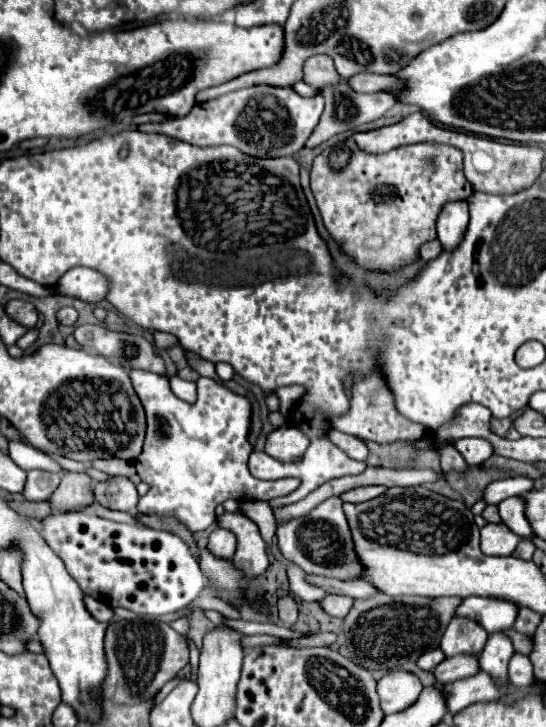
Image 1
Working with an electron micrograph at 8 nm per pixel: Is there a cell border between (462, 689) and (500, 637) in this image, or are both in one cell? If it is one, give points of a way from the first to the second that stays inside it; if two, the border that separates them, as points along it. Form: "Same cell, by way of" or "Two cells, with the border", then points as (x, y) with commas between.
Two cells, with the border (480, 671), (487, 672), (487, 675), (492, 676), (493, 681), (497, 683), (498, 686), (506, 686), (508, 682)

